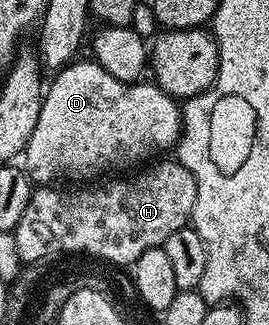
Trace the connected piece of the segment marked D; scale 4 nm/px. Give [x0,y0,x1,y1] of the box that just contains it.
[24,60,184,187]

